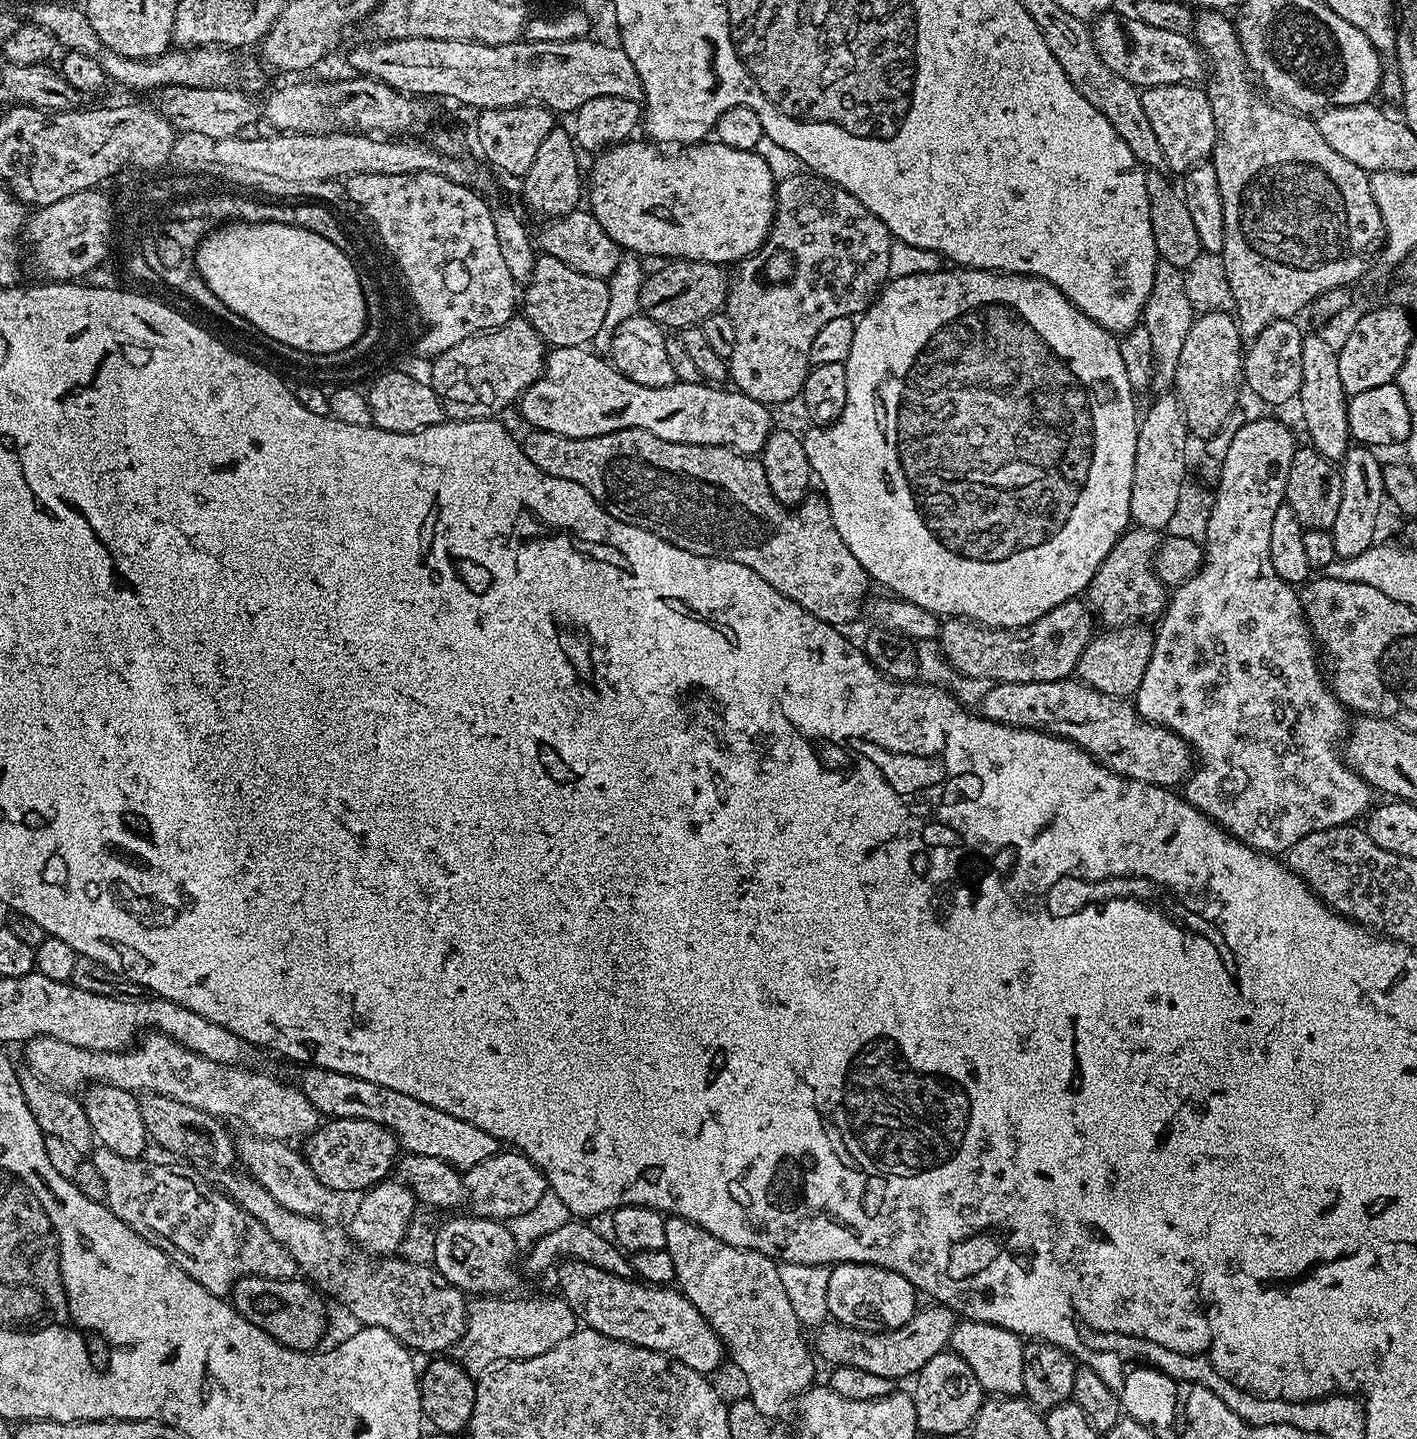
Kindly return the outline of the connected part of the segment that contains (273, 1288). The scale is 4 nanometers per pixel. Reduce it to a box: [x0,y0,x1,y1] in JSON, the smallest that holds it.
[230,1276,328,1352]

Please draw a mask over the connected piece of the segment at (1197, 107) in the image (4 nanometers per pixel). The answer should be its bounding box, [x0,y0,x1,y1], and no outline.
[1140,84,1216,174]

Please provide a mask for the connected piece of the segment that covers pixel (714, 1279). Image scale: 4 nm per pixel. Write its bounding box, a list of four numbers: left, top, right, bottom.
[666,1216,818,1422]

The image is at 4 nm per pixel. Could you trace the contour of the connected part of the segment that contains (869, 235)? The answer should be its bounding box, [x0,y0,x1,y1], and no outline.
[726,170,894,406]

